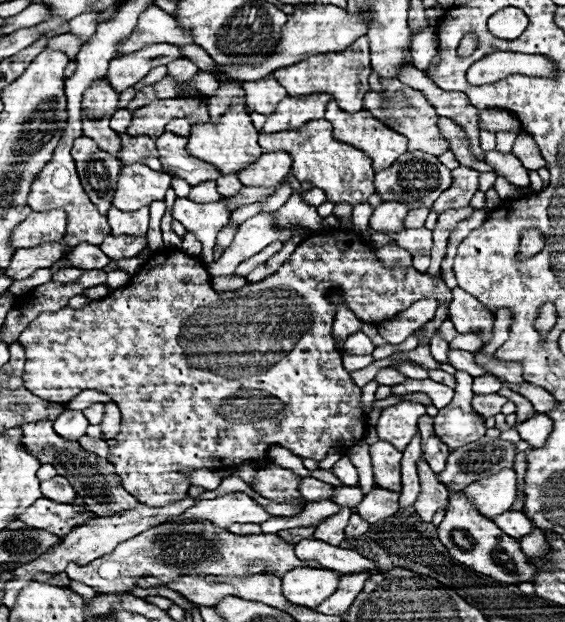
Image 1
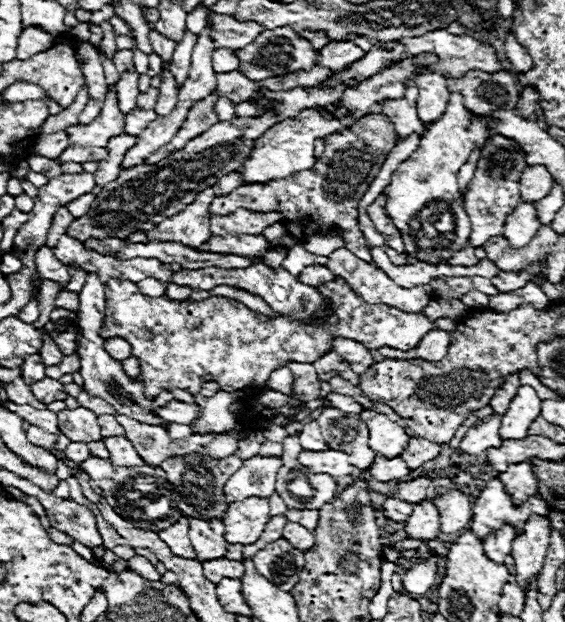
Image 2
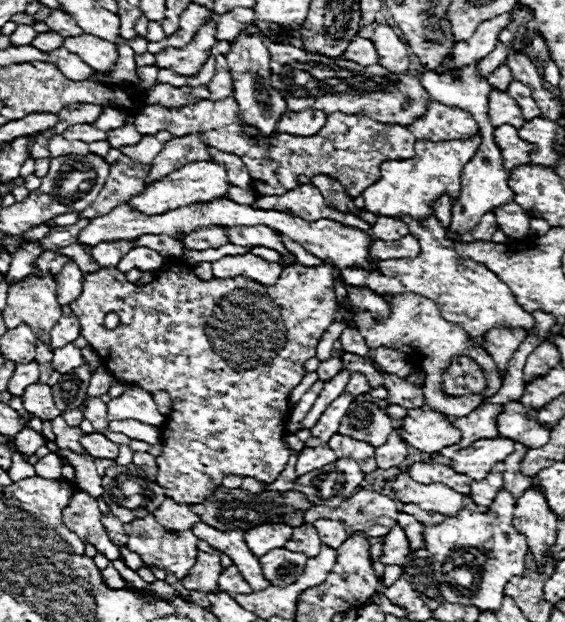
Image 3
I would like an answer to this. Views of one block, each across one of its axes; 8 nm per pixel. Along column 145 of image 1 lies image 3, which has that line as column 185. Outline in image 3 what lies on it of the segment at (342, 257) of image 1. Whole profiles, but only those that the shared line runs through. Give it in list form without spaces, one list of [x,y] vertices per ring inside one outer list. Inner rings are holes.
[[[328,260],[310,268],[286,266],[272,288],[244,276],[212,278],[204,282],[194,276],[188,264],[176,262],[166,262],[158,270],[156,280],[146,286],[130,284],[118,268],[102,268],[84,274],[82,296],[70,304],[80,322],[80,336],[88,340],[102,358],[102,364],[118,380],[136,384],[148,392],[166,390],[172,398],[172,412],[162,428],[164,450],[156,458],[156,482],[164,488],[168,498],[178,500],[178,504],[202,502],[228,474],[256,476],[268,484],[278,478],[290,458],[290,450],[282,442],[288,396],[292,388],[302,382],[302,366],[308,358],[316,356],[316,346],[326,328],[334,322],[356,326],[354,312],[360,310],[368,310],[374,320],[386,320],[386,316],[390,316],[390,304],[368,288],[346,286],[348,302],[338,308],[334,292],[334,282],[338,278],[340,270]],[[108,312],[120,316],[120,324],[114,330],[106,330],[102,324]]]

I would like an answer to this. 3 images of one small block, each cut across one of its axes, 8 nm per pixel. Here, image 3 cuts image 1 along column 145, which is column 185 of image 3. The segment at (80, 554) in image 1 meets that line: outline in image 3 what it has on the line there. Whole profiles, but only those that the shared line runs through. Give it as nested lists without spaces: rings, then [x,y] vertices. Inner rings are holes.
[[[166,498],[162,502],[162,506],[154,512],[154,518],[158,520],[158,524],[162,524],[164,528],[170,528],[174,532],[192,530],[192,526],[200,522],[200,518],[186,504],[176,504],[170,498]]]

